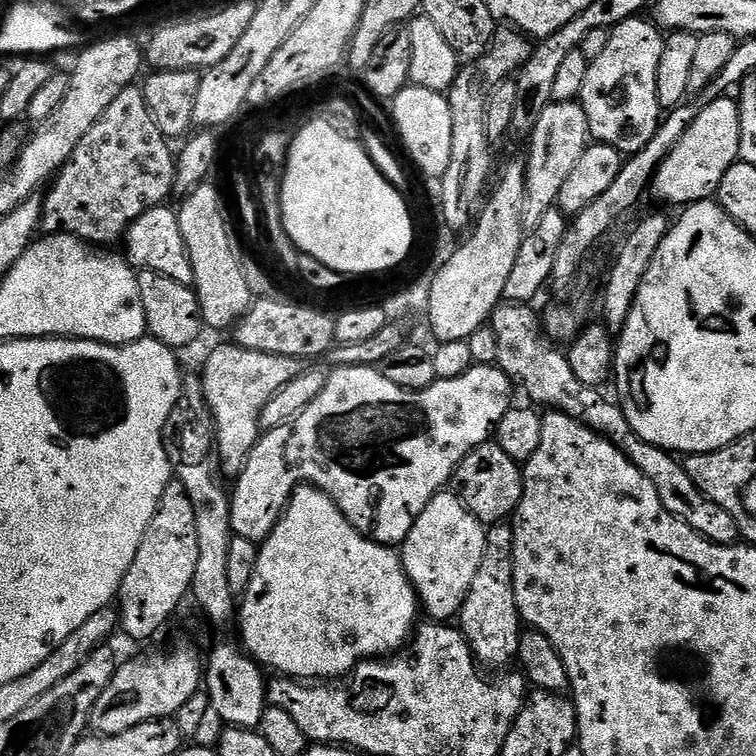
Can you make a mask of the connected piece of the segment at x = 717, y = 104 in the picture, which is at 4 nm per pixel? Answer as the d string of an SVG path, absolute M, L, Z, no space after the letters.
M721 98L704 104L694 118L694 122L678 138L670 154L652 176L650 181L651 195L665 200L668 204L687 206L699 200L711 200L716 195L722 182L722 174L740 159L738 154L738 114L740 105L735 99Z

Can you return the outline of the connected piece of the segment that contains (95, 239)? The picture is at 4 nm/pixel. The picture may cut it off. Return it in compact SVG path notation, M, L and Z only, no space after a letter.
M129 86L122 90L122 94L118 94L118 98L114 98L114 102L110 102L110 106L106 106L106 114L102 114L102 118L98 118L98 122L94 122L94 126L90 126L90 130L86 130L86 138L82 138L82 142L78 142L78 146L74 150L72 157L64 163L63 168L56 173L51 181L52 189L48 192L48 197L43 197L42 203L44 213L40 216L40 228L48 234L63 234L65 236L76 236L79 240L86 241L87 244L93 246L112 246L115 242L123 241L124 233L128 231L135 220L142 218L142 214L146 214L146 210L151 208L159 208L165 203L164 200L169 195L173 195L176 186L176 162L174 159L174 148L171 148L169 137L162 134L162 130L158 130L158 126L154 122L154 118L150 114L150 106L146 106L146 98L144 97L143 87Z

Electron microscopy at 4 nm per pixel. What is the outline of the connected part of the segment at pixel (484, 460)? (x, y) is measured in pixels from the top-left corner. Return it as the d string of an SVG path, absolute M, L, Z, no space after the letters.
M489 442L470 450L470 454L462 458L450 484L466 510L470 510L470 514L474 514L481 524L491 526L507 521L522 502L524 474L521 465L510 458L502 446Z

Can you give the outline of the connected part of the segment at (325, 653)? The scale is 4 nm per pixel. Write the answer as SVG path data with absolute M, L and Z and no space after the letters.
M301 486L293 492L288 500L288 508L282 514L282 518L276 523L274 530L264 539L264 543L260 545L258 566L254 570L254 578L250 582L248 589L242 594L242 599L238 604L238 629L240 628L241 634L244 635L242 644L248 655L265 669L271 670L273 668L276 674L293 680L305 682L321 680L328 682L333 678L347 677L361 660L387 658L399 653L409 643L410 637L413 635L418 623L416 612L418 613L416 592L412 589L411 582L408 581L401 553L395 547L386 544L376 544L372 540L367 540L347 520L342 514L342 510L338 510L336 503L320 488Z

